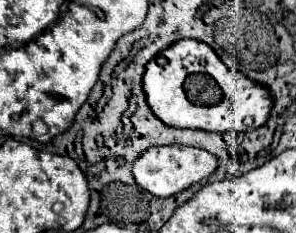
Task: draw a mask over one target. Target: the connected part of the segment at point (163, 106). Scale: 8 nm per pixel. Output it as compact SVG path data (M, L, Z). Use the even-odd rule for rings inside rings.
M192 38L176 40L172 46L168 46L164 52L160 52L154 60L146 64L142 90L146 94L146 102L152 108L152 112L164 124L174 128L198 128L206 132L254 130L256 126L262 126L268 120L272 108L272 98L264 86L248 80L238 72L228 70L208 44ZM190 74L194 74L196 78L208 76L216 80L218 88L222 90L220 102L210 104L210 82L206 86L198 86L198 80L196 82L192 80L192 88L184 92L184 80Z

